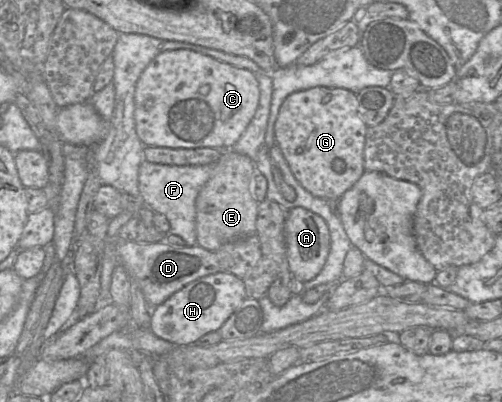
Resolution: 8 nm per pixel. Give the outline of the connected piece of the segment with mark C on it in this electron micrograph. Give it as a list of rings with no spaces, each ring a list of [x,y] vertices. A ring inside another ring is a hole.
[[[189,49],[158,54],[137,80],[136,133],[144,146],[229,150],[253,118],[259,103],[256,74]]]

